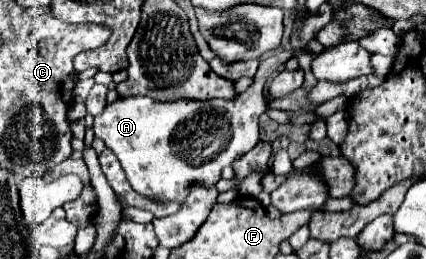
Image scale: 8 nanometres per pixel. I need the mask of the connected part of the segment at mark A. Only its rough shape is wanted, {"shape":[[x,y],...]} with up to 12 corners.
{"shape":[[261,60],[237,100],[119,98],[93,122],[131,188],[183,202],[259,142]]}

